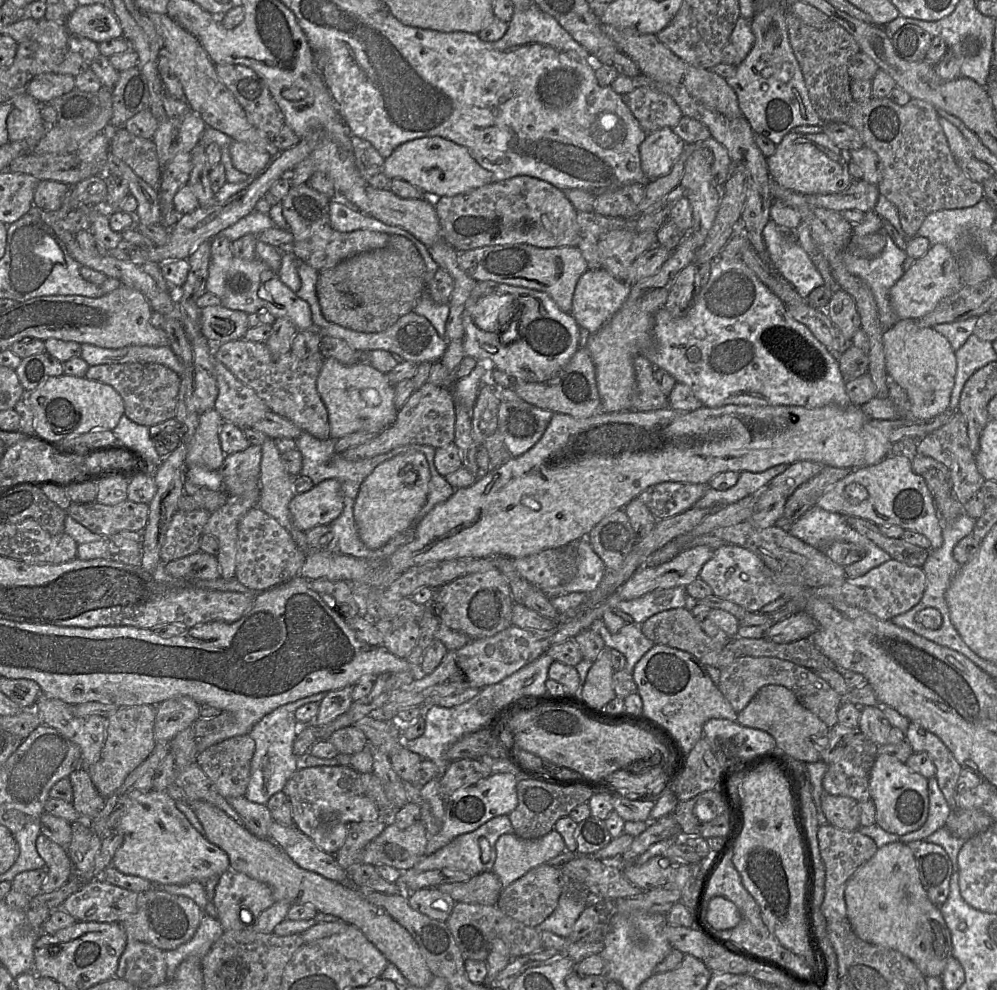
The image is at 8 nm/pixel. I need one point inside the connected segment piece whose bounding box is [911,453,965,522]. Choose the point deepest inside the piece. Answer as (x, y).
(937, 476)

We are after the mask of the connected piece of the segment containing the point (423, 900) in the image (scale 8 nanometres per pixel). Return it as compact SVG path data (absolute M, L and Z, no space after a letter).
M437 887L416 890L408 896L410 907L429 918L446 922L456 902Z

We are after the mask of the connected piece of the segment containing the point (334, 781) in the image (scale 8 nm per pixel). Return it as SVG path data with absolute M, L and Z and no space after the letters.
M349 765L297 769L286 782L283 792L291 803L294 825L322 851L335 854L343 846L349 823L374 823L381 814L366 794L360 774Z

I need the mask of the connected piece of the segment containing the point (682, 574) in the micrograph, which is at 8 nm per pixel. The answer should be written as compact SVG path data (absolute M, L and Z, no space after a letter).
M698 545L682 550L671 560L656 566L642 566L612 594L619 600L631 600L645 595L655 589L687 586L699 577L703 565L712 557L713 549Z

